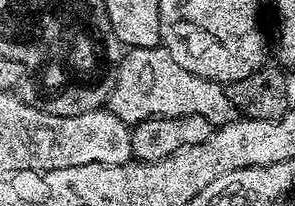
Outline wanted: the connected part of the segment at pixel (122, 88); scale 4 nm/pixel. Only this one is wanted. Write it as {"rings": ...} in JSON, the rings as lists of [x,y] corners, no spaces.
{"rings":[[[164,46],[131,48],[124,53],[117,76],[112,77],[113,89],[109,95],[107,111],[127,125],[138,124],[147,118],[207,118],[215,126],[229,124],[238,119],[237,107],[231,102],[226,85],[199,78],[191,70],[183,70]]]}

